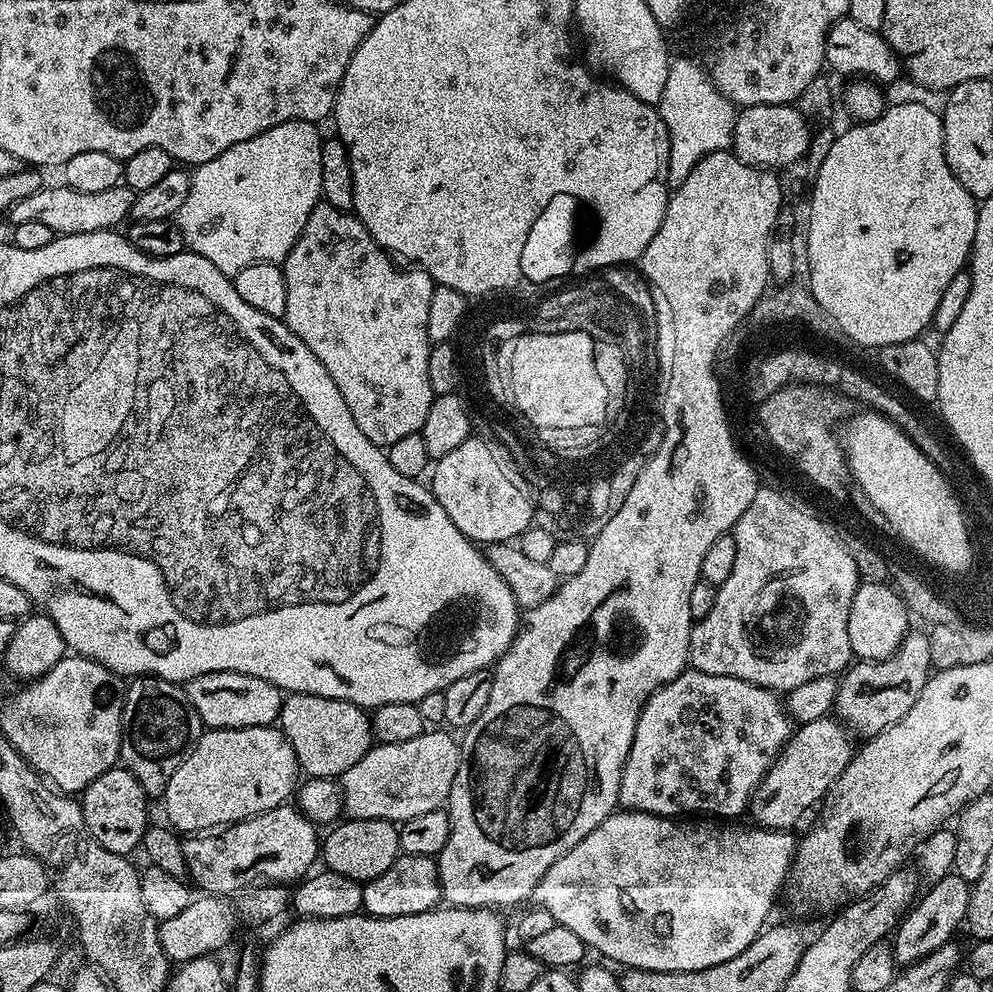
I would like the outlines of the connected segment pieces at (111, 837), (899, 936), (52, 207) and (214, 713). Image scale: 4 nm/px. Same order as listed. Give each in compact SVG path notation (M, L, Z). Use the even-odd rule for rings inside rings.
M117 766L106 770L106 774L98 774L98 778L94 778L94 782L90 782L90 786L84 788L79 801L89 834L107 852L128 856L141 847L144 832L150 827L150 797L142 790L138 778L134 778L134 774L130 774L128 768Z
M949 874L935 881L928 893L921 895L904 913L895 929L894 951L897 965L905 966L916 963L932 951L938 950L944 943L956 936L956 927L965 923L970 902L970 884L961 876Z
M122 182L110 190L101 190L95 194L82 194L82 190L74 190L67 186L59 187L45 186L38 190L38 194L22 198L22 202L18 202L6 213L7 219L12 219L13 225L22 222L42 222L50 226L53 234L62 236L107 232L119 229L119 224L123 225L131 217L132 207L136 201L136 193Z
M211 672L187 681L188 701L200 716L205 729L213 728L266 728L280 718L281 689L268 680L241 672Z

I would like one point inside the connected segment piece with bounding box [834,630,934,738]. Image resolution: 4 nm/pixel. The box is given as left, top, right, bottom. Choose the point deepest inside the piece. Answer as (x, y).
(871, 695)

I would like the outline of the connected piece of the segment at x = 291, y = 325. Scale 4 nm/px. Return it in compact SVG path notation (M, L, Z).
M321 202L314 206L314 210L310 210L310 218L306 218L306 226L302 230L298 242L294 242L290 254L284 259L282 265L286 282L286 310L282 317L284 323L288 325L288 329L292 333L298 338L302 338L302 342L306 342L310 354L314 354L314 358L318 358L318 362L322 362L322 366L326 366L326 374L330 374L330 378L334 378L334 386L338 386L346 406L350 406L350 414L354 414L354 422L358 422L358 430L362 430L362 434L366 434L366 438L370 438L370 442L381 446L398 442L398 438L406 438L406 434L419 432L420 427L426 422L426 414L430 414L430 406L434 399L430 386L430 354L433 345L429 341L426 330L426 318L430 318L430 294L434 281L427 272L419 267L412 266L409 267L409 272L403 272L402 269L392 265L392 260L393 257L380 248L378 242L374 242L374 238L366 230L366 226L355 214L343 212Z

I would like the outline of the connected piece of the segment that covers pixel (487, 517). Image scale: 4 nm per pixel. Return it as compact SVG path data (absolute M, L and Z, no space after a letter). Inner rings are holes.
M470 438L450 450L431 469L430 491L446 510L450 522L462 530L467 540L480 546L515 541L527 528L533 527L533 501L523 487L508 477L498 457L484 440ZM436 468L436 469L435 469Z

